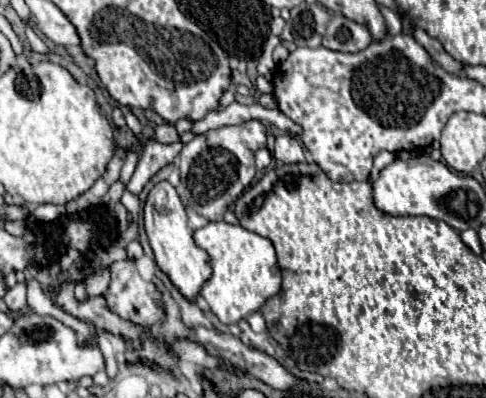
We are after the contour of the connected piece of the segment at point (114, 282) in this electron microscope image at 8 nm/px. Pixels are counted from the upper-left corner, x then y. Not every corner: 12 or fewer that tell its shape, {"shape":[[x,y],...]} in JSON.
{"shape":[[133,262],[111,264],[105,292],[121,318],[151,328],[161,294]]}

